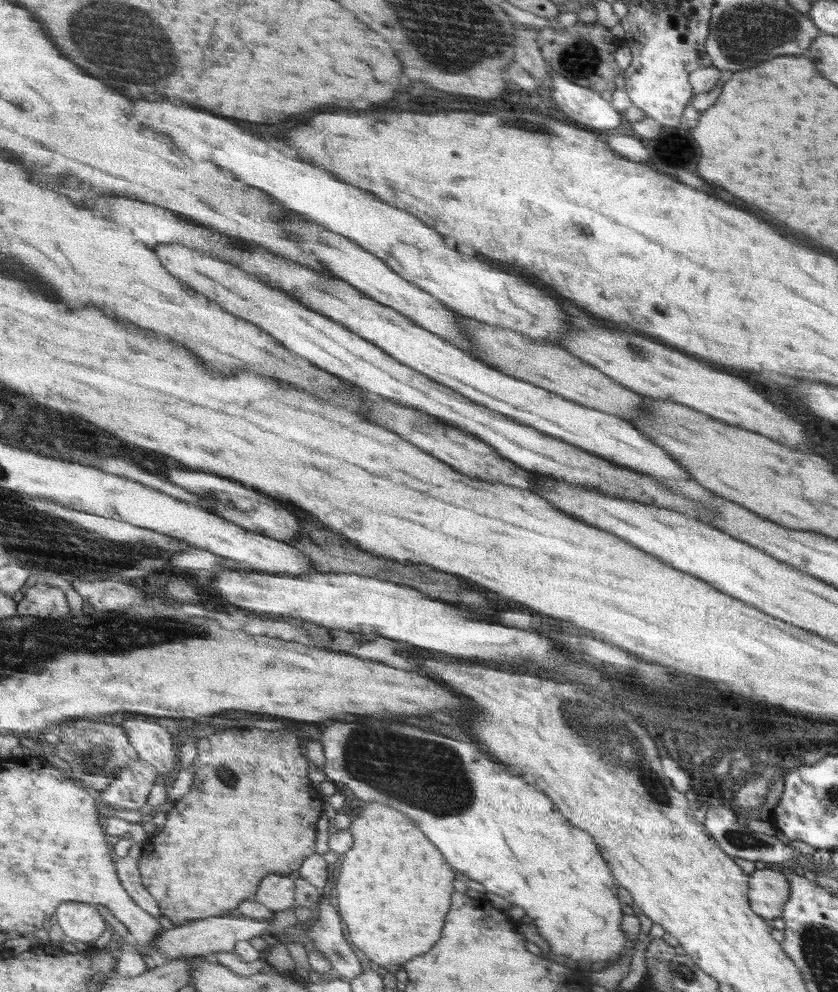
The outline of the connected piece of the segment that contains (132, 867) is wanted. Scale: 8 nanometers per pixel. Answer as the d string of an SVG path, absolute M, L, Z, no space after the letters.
M134 842L130 854L124 858L120 857L117 861L117 870L119 871L123 885L134 898L134 901L159 919L161 916L164 916L164 912L162 912L158 900L154 898L143 884L141 860L144 849L145 844Z

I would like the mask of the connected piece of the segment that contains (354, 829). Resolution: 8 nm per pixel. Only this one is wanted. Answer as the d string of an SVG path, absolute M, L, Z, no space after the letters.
M354 802L354 813L351 821L351 825L349 826L349 831L353 836L353 845L351 849L344 853L338 864L338 870L336 873L337 882L336 882L336 895L338 898L338 909L337 912L342 919L344 924L348 926L348 938L350 938L350 942L356 946L359 950L361 950L368 960L372 960L372 962L376 962L381 968L382 971L387 966L402 966L407 964L409 960L412 960L414 956L420 956L420 954L424 954L424 952L428 952L438 940L440 940L440 936L442 936L442 926L444 924L444 918L449 915L450 910L450 896L452 892L454 892L454 888L452 888L452 882L454 882L454 872L452 872L452 868L448 866L447 860L444 860L443 854L438 852L438 848L432 844L432 842L428 842L429 837L425 834L422 834L414 824L412 824L412 820L408 820L404 814L400 814L398 810L392 810L389 806L384 806L379 802Z

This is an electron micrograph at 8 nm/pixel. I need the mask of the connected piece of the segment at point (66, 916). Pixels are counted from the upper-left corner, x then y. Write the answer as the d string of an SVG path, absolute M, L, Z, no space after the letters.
M63 903L58 908L55 921L63 928L67 938L79 942L92 942L111 930L96 904Z

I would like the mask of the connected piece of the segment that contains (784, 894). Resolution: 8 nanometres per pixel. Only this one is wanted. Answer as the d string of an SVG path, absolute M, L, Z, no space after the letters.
M756 870L750 874L749 905L758 916L771 922L781 918L790 897L787 876L774 870Z

